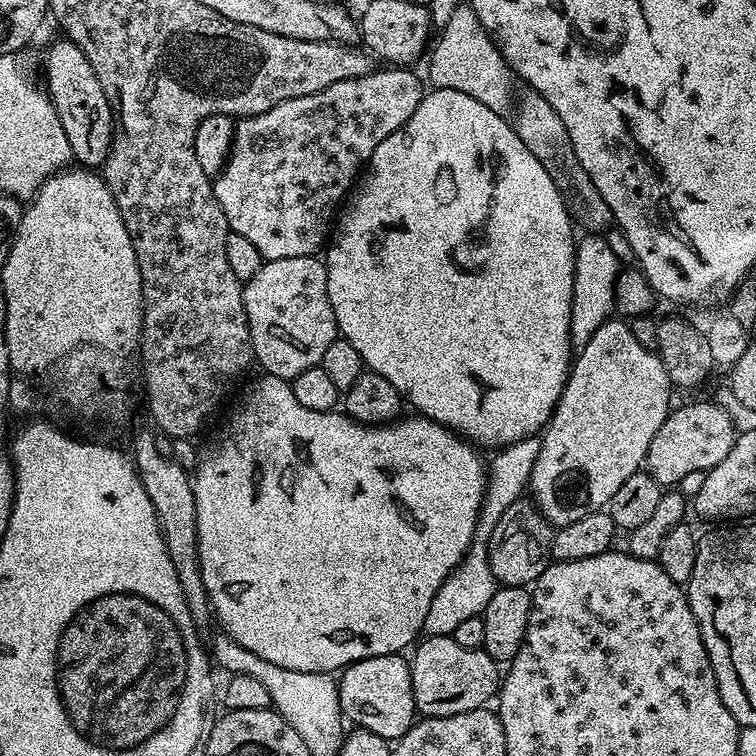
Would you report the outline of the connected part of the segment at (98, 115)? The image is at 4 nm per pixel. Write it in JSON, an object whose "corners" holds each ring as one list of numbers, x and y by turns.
{"corners":[[59,39,49,46,48,53,44,56,44,76,48,79,46,95,56,107,62,130,66,130,66,142,70,142,72,160,77,165,96,170,103,165,112,149,112,107,86,54,82,54,82,50,73,40]]}

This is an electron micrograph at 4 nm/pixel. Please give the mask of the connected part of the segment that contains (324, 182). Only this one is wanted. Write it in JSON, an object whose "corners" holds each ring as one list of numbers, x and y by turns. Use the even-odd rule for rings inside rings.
{"corners":[[384,66,381,68,384,68,381,72,380,69,373,70,362,78,346,78,346,82,334,82,334,86,326,86,326,90,318,90,314,94,306,94,302,98,290,98,262,114,245,116,236,120,232,153,220,175,212,180,212,189,218,198,218,206,222,206,222,214,226,214,229,229,242,234,242,238,250,238,251,244,264,255,265,260,317,255,329,239,334,217,337,215,342,201,349,195,354,181,361,175,362,169,374,154,374,150,378,150,378,142,382,142,382,138,390,138,390,134,394,134,394,130,401,128,410,118,410,114,414,114,414,110,418,110,418,102,426,94,422,80,422,85,420,85,419,78,412,73,412,70,404,66]]}

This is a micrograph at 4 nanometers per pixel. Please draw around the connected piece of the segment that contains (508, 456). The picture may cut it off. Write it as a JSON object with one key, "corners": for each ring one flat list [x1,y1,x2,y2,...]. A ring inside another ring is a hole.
{"corners":[[528,436,507,447,499,449,490,460,486,472,484,504,480,508,480,520,476,523,476,533,472,545,460,561,460,567,454,569,442,582,438,594,434,594,434,602,430,602,430,612,426,614,423,631,430,636,451,636,454,626,460,625,466,618,483,616,490,598,494,598,498,587,488,562,488,539,494,534,494,526,498,526,498,518,510,510,516,500,525,495,528,483,534,470,534,462,538,462,540,436]]}

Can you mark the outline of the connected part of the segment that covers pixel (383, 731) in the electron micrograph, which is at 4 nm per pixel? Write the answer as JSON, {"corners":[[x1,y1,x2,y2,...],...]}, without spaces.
{"corners":[[382,654,356,660,339,673,338,685,340,711,355,727,370,730,383,740,400,740,418,719,412,685,412,666,403,655]]}

